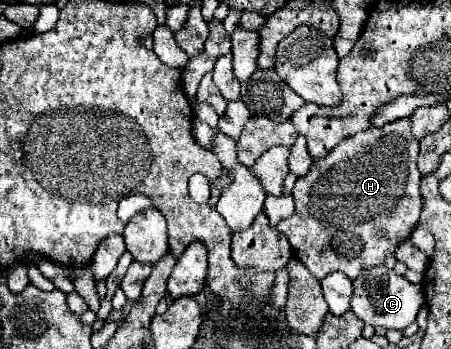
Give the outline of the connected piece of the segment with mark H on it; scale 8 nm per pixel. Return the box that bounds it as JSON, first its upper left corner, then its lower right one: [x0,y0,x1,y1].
[276,118,422,280]

